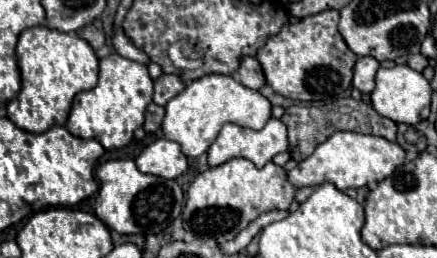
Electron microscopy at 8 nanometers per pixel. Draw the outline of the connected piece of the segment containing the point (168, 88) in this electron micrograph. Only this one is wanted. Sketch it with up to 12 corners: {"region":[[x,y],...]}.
{"region":[[179,75],[155,79],[153,101],[165,105],[181,93],[185,83]]}

